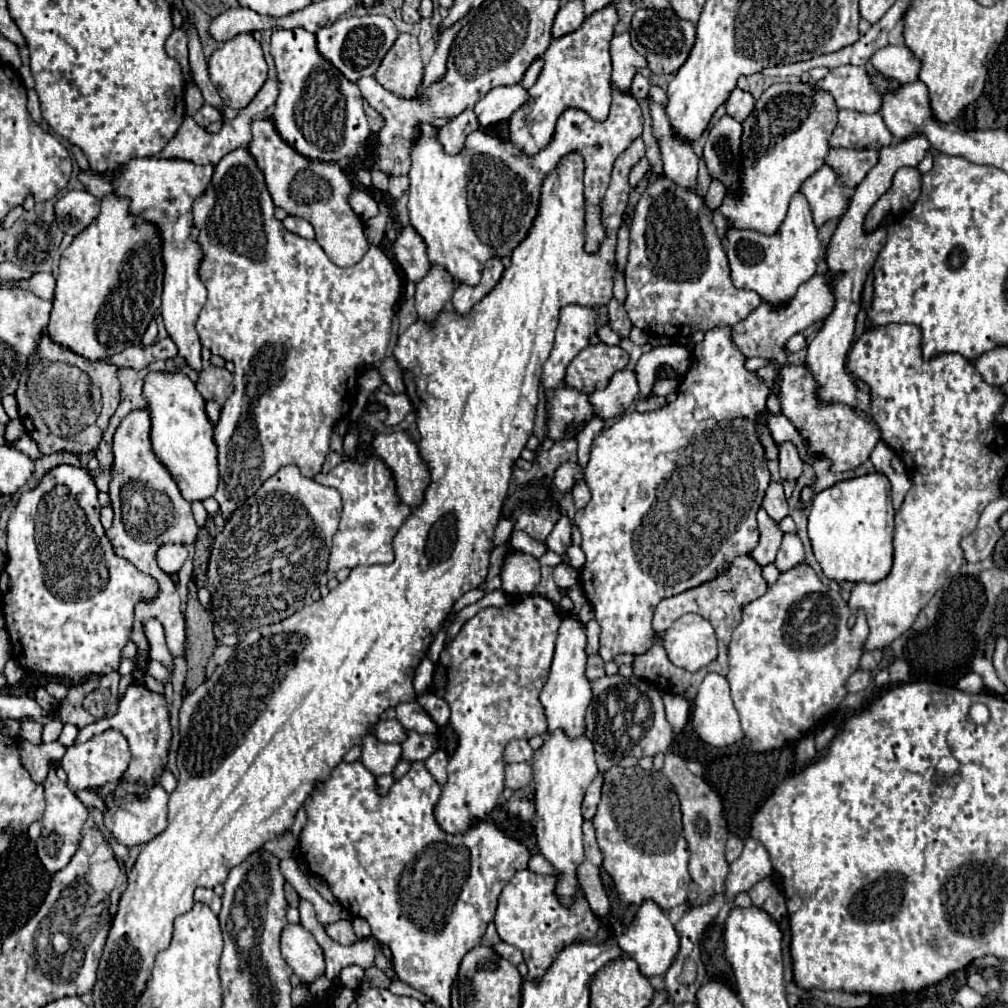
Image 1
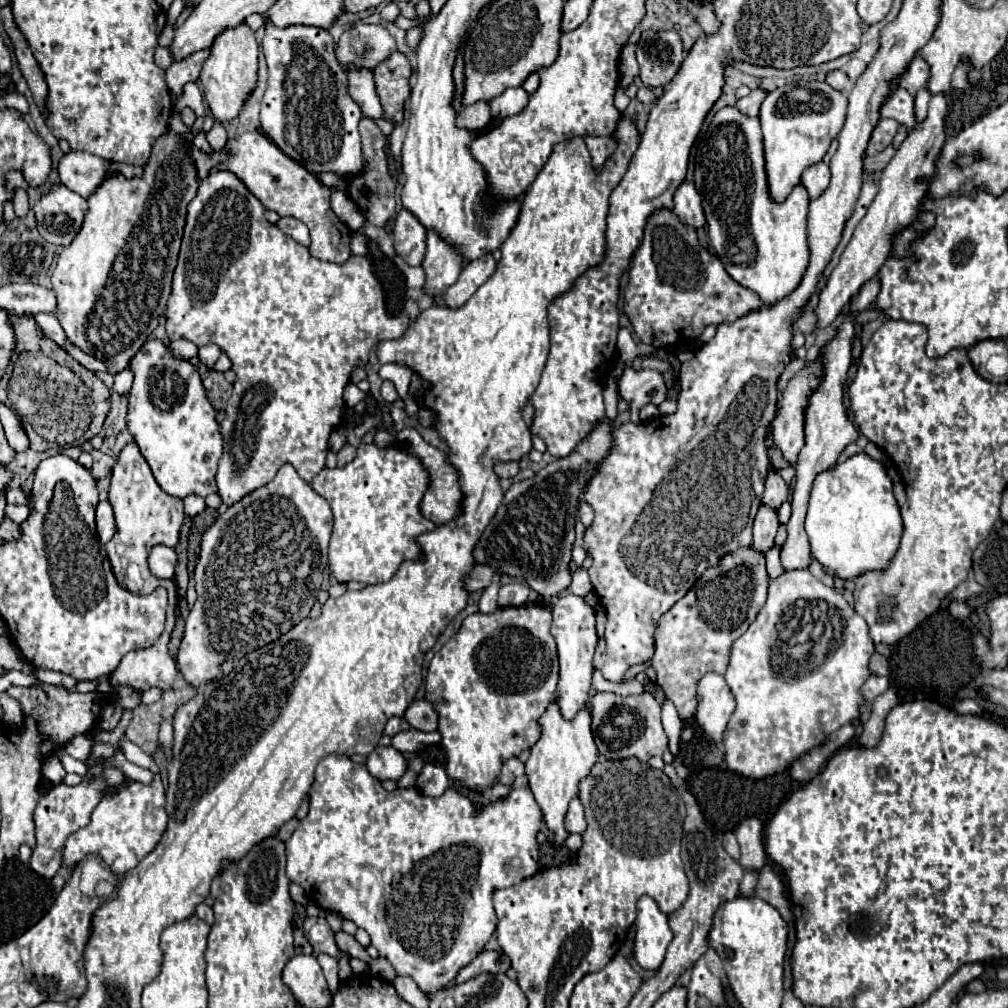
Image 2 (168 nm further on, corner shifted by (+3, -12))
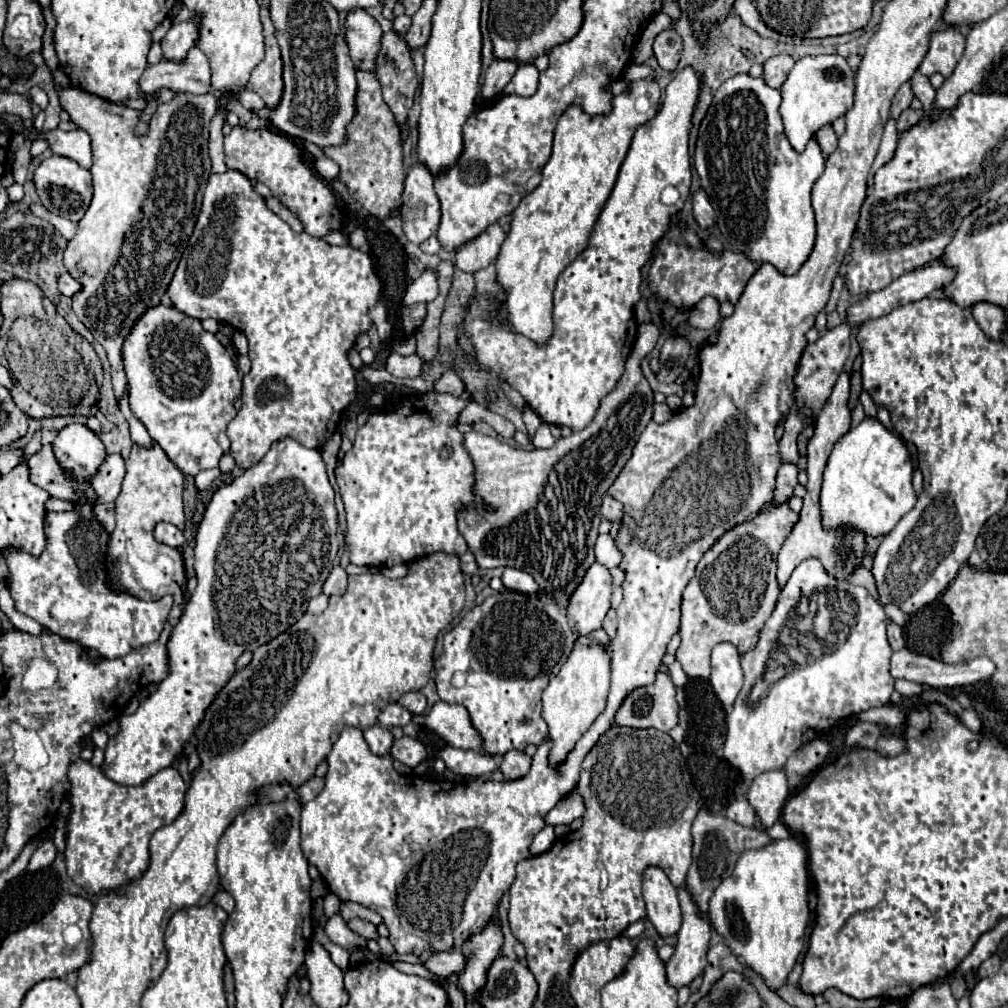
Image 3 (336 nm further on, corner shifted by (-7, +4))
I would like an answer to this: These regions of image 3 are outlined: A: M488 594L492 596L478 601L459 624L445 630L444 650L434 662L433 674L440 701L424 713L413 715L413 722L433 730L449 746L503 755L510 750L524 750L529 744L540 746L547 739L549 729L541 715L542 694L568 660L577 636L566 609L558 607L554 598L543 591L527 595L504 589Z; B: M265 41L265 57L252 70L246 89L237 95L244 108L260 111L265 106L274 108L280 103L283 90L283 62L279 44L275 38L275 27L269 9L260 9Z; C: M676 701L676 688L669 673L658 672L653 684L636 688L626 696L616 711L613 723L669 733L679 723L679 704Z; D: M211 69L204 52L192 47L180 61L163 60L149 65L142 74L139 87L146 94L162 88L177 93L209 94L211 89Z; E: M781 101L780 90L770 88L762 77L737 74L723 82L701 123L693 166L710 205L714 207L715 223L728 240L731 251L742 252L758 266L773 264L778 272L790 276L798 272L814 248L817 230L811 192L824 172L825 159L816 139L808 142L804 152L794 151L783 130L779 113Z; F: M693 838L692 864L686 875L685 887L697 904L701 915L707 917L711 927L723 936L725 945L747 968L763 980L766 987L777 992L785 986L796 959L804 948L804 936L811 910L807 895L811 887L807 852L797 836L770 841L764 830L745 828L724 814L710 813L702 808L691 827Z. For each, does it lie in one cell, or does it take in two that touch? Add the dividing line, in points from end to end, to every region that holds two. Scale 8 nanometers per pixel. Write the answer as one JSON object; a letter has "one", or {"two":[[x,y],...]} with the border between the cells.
{"A":{"two":[[440,700],[459,704],[465,709],[469,715],[471,725],[477,731],[482,750]]},"B":{"two":[[246,89],[255,91],[266,105]]},"C":"one","D":"one","E":"one","F":{"two":[[770,842],[761,848],[748,848],[738,858],[730,875],[709,897],[707,916]]}}

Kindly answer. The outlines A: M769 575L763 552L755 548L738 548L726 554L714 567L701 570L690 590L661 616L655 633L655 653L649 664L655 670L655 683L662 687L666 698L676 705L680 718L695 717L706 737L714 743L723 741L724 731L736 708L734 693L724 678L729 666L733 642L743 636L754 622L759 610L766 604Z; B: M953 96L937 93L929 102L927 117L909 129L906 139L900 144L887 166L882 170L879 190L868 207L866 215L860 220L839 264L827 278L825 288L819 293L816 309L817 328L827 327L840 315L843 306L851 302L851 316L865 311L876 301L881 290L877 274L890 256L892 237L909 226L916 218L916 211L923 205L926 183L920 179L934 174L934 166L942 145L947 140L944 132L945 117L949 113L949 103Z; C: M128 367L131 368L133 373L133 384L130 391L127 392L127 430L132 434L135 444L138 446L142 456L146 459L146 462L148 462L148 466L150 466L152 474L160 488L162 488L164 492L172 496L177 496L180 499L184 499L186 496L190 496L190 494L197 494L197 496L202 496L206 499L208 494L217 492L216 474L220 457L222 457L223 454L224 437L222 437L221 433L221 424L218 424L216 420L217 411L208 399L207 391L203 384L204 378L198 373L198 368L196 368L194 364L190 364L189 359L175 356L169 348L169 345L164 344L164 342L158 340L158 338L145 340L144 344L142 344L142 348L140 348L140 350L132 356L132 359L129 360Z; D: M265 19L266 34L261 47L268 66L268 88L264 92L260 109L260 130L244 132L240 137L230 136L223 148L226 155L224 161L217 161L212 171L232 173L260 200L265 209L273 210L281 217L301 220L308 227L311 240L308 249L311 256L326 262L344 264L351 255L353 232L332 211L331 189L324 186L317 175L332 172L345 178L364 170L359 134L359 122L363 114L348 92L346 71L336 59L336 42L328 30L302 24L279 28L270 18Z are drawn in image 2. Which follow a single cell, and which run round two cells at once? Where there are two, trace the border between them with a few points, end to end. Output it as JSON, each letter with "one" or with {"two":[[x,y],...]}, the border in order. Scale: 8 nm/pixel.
{"A":{"two":[[723,675],[715,671],[708,671],[698,681],[696,686],[697,704],[695,716]]},"B":{"two":[[876,277],[868,279],[853,296],[851,302]]},"C":"one","D":{"two":[[260,129],[282,151],[316,175]]}}

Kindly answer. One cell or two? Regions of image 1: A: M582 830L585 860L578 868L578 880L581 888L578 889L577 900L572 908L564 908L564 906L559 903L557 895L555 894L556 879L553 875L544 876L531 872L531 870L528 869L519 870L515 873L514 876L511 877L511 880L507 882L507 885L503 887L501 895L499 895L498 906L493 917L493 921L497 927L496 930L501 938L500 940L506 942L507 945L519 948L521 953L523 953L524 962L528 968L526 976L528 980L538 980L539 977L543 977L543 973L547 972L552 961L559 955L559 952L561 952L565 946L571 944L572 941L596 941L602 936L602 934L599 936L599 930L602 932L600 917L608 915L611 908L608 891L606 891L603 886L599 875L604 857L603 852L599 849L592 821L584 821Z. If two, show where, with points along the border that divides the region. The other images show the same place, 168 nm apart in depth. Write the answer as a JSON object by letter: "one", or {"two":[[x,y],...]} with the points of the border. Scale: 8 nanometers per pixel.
{"A":{"two":[[581,888],[588,907],[599,917]]}}

